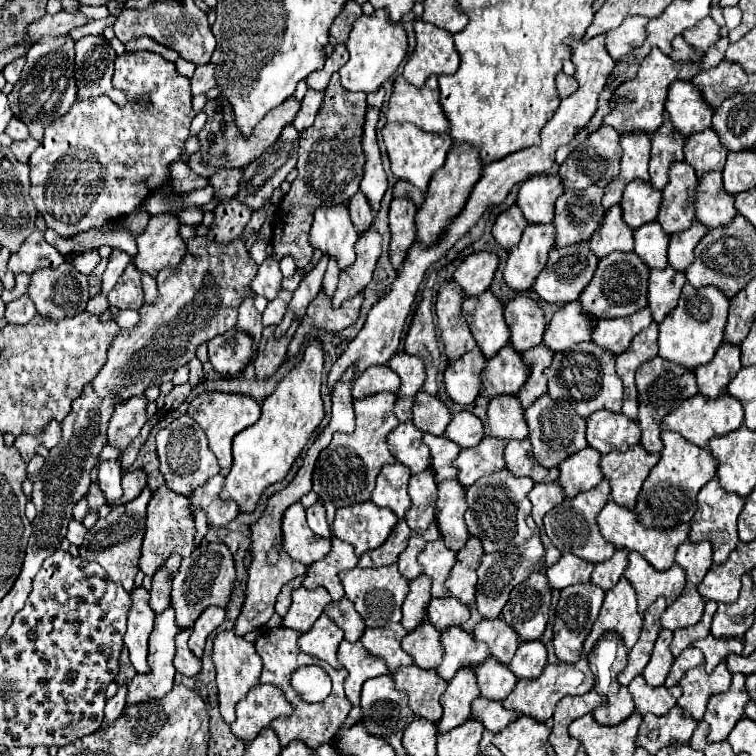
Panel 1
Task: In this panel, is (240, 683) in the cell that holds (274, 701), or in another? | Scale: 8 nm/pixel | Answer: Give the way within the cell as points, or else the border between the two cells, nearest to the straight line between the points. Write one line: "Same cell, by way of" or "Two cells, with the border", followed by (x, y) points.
Two cells, with the border (230, 724), (236, 719), (237, 703), (260, 684)

